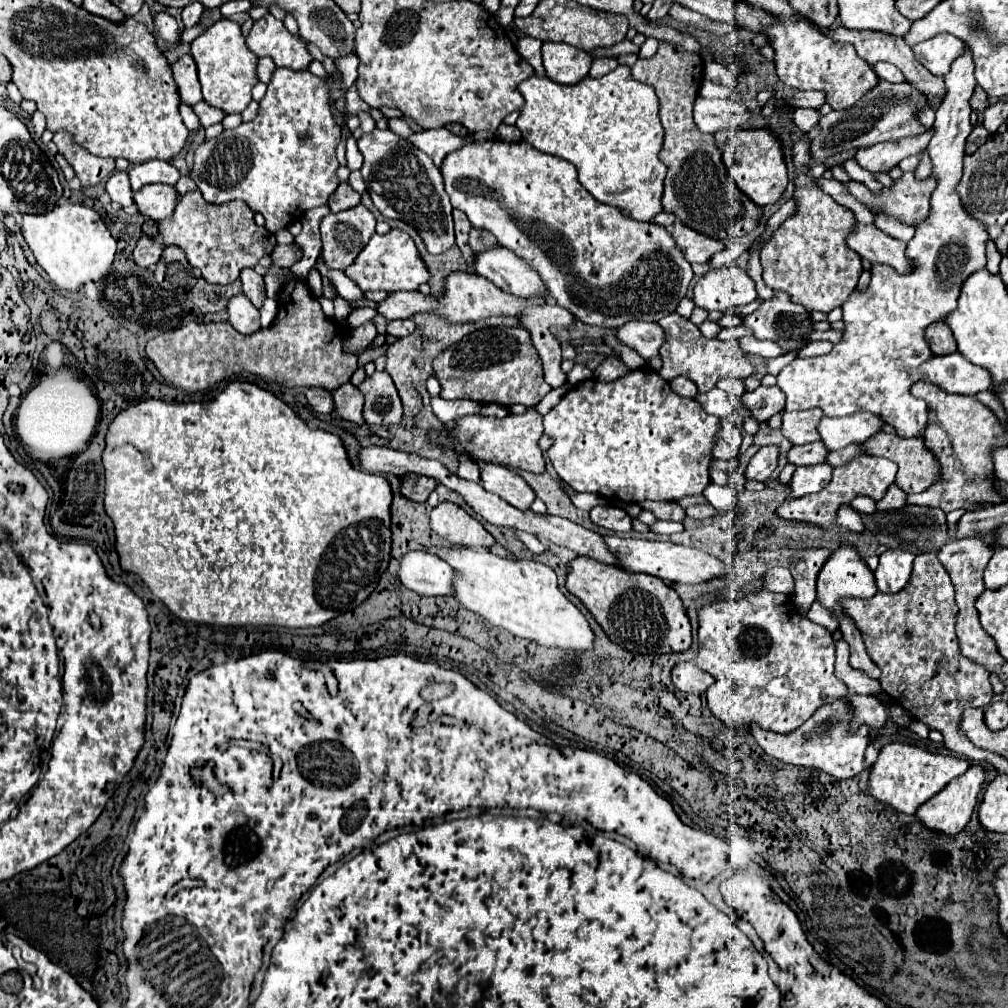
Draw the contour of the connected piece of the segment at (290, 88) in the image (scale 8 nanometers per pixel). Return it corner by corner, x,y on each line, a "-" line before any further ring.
349,55
345,59
335,61
341,71
341,81
329,77
329,81
315,77
309,71
293,71
293,69
275,69
271,81
267,83
265,97
259,101
257,117
249,123
241,123
237,129
225,129
221,135
203,141
193,155
193,169
189,177
197,183
201,195
209,203
227,203
233,199
245,201
251,211
261,213
265,217
265,229
269,233
277,233
279,229
289,227
297,221
307,209
327,205
329,195
337,189
339,179
335,175
339,161
335,159
335,149
341,141
341,129
337,127
331,115
329,95
345,95
347,89
357,79
357,57

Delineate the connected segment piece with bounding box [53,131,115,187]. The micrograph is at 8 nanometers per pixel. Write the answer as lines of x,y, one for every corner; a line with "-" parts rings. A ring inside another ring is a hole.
67,131
53,133
53,143
57,145
59,153
69,161
69,165
75,169
75,177
81,181
83,187
93,187
115,171
115,159
91,155
87,149
77,145

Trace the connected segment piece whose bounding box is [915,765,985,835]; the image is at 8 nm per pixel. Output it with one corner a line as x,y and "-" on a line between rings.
971,765
969,771
953,779
945,791
939,791
933,799
929,799
929,803
923,803
915,817
935,833
957,835
971,819
983,779
983,769
979,765

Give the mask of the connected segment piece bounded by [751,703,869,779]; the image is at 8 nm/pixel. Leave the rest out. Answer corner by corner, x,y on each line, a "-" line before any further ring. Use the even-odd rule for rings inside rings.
833,703
821,707
821,711
817,711
817,715
803,723
793,735
777,735
763,731
761,727
751,727
751,735
767,755
783,763
819,769
835,779
851,779
863,771
863,753
869,743
869,731
861,727
857,735
849,735
849,731
845,733
845,723
849,723
849,711
845,711
845,703

